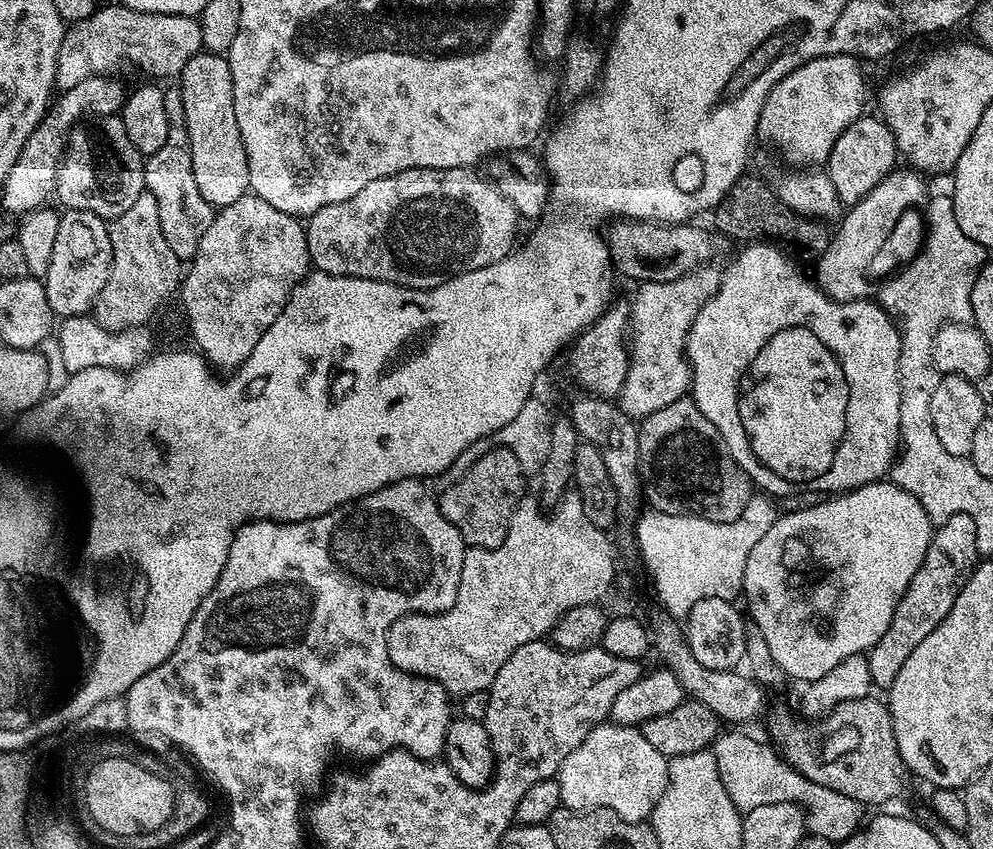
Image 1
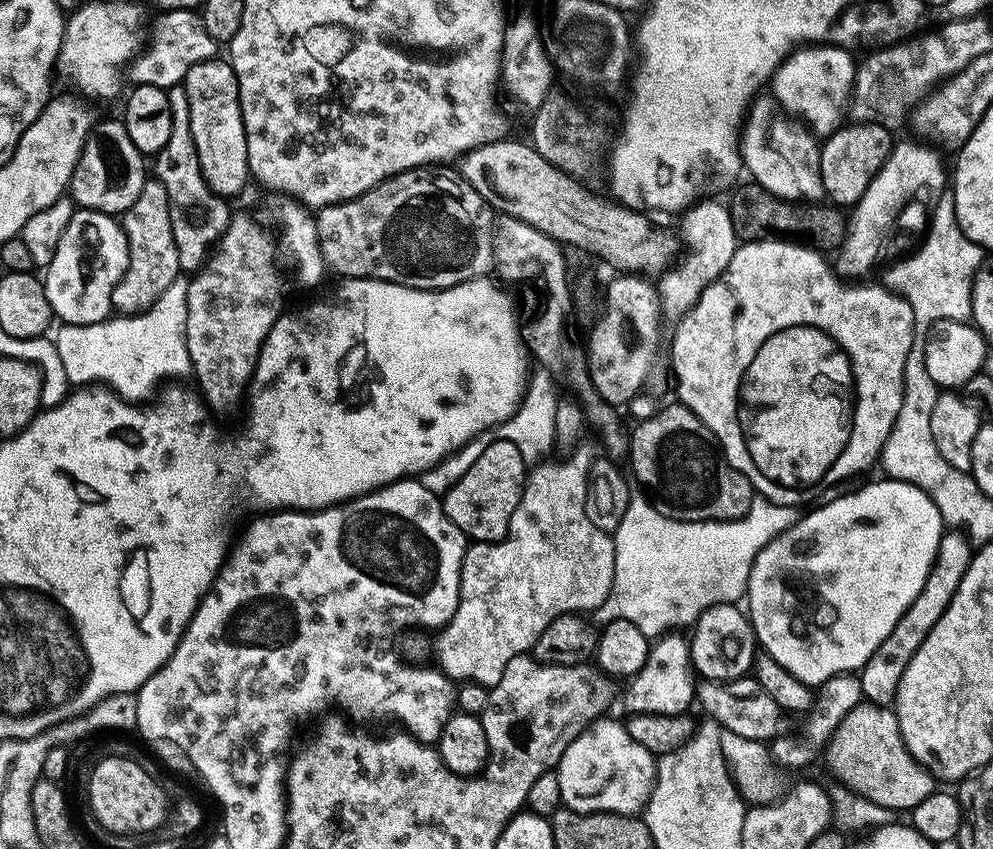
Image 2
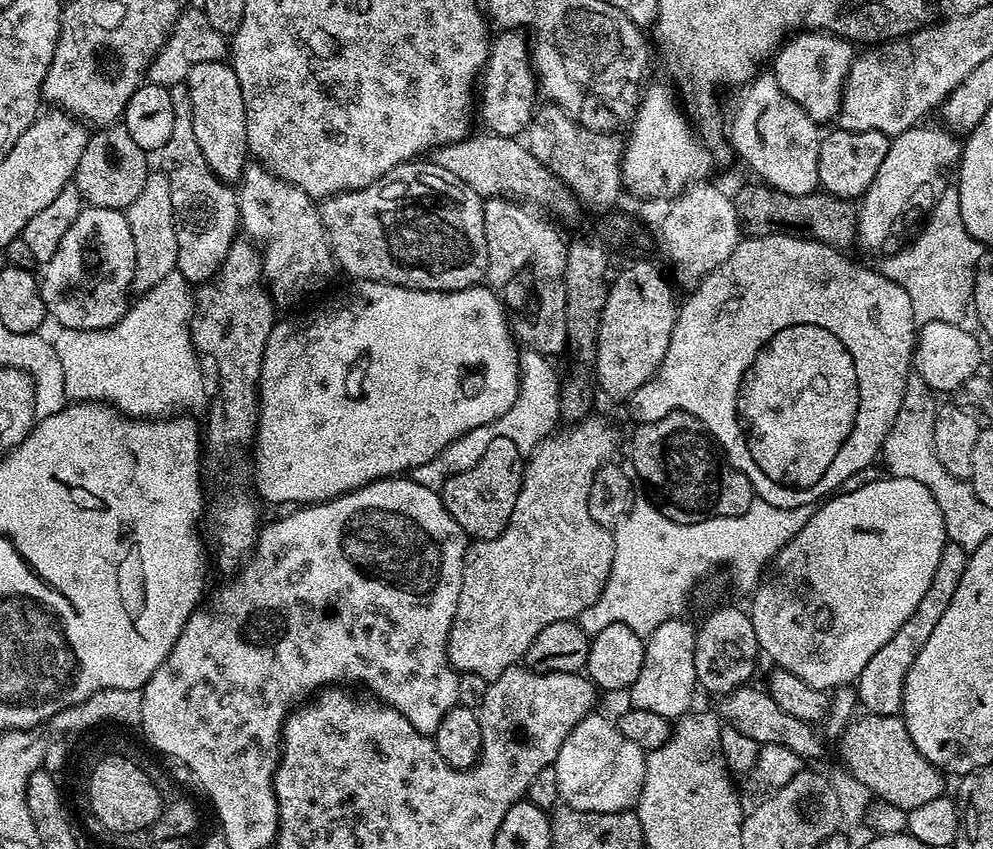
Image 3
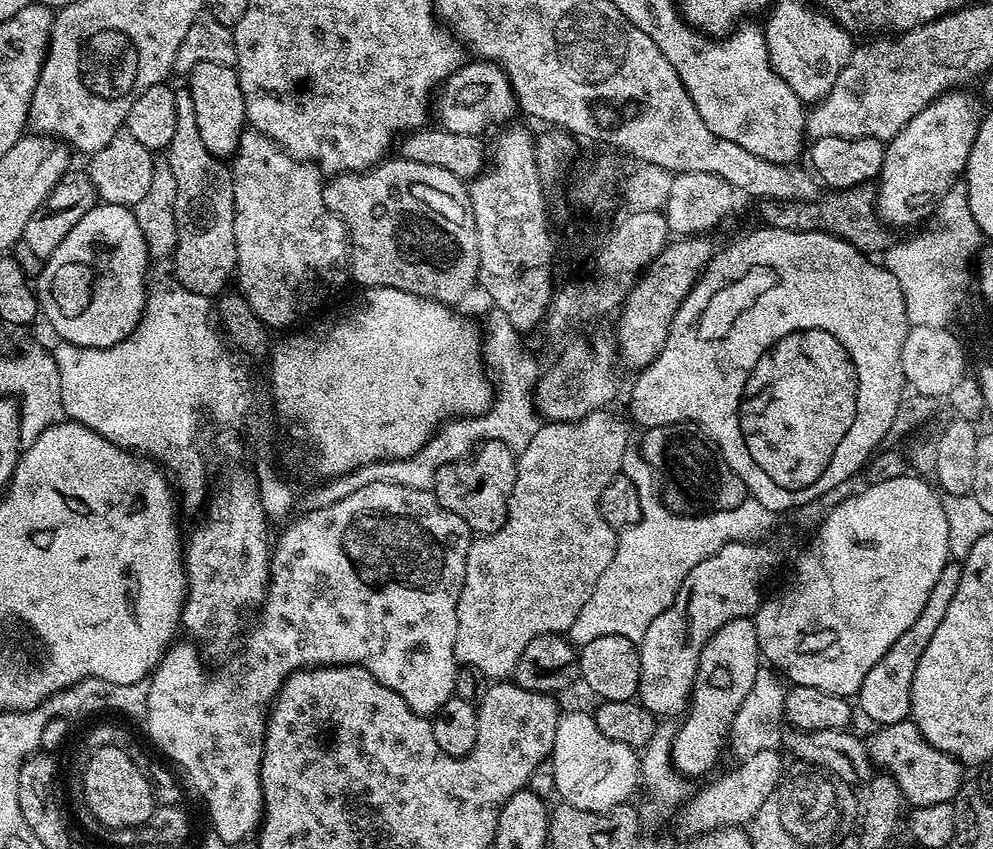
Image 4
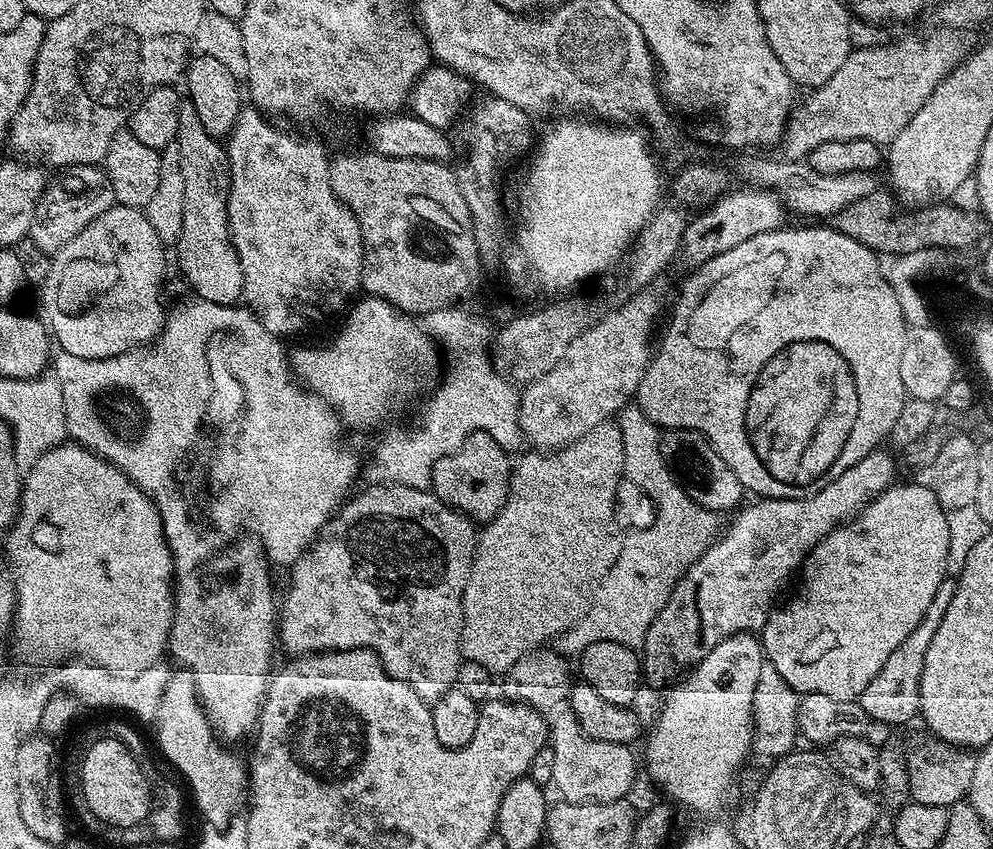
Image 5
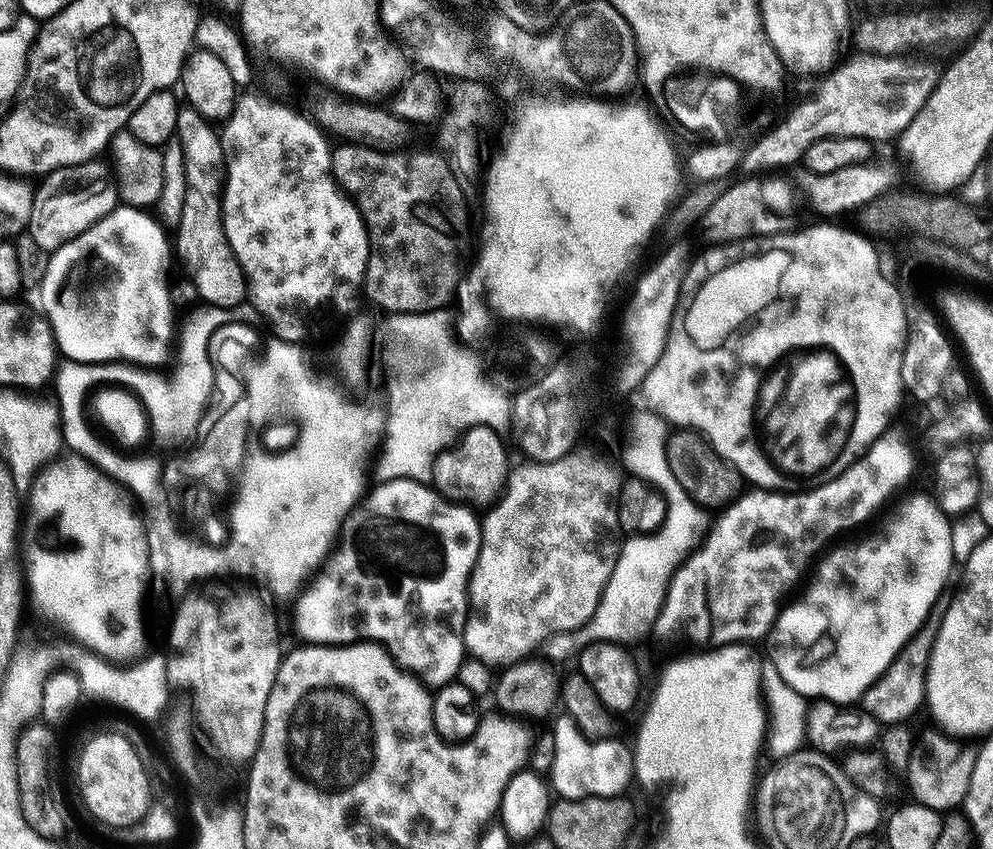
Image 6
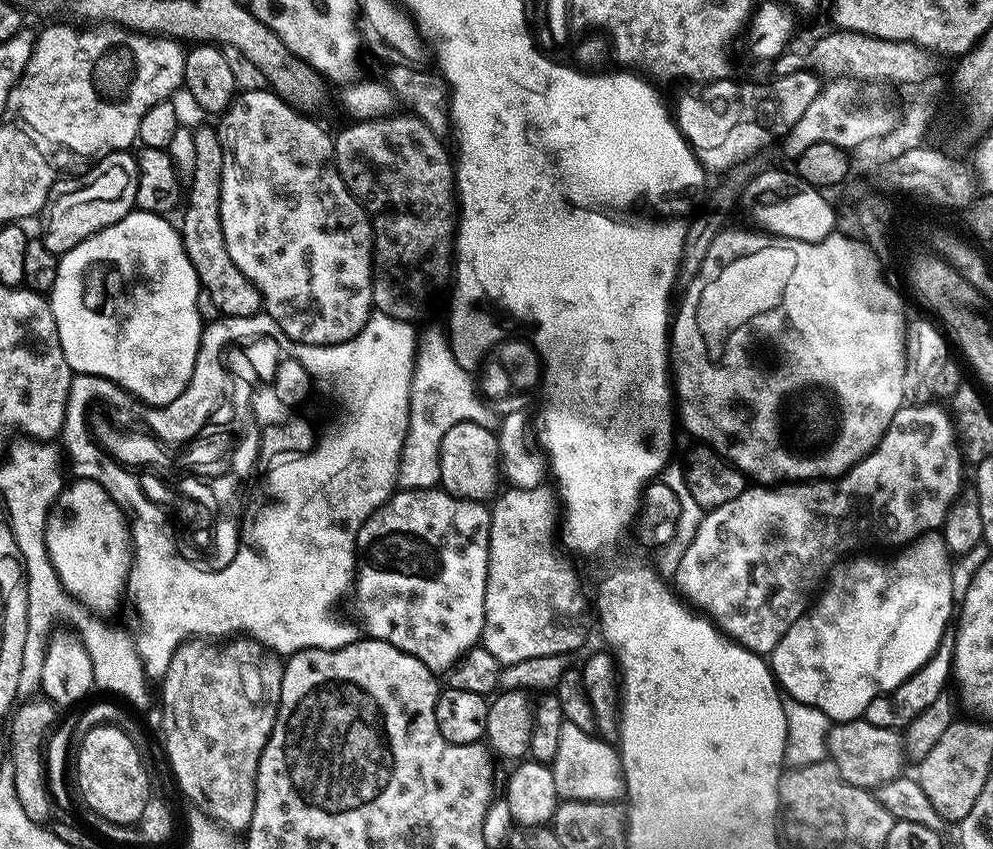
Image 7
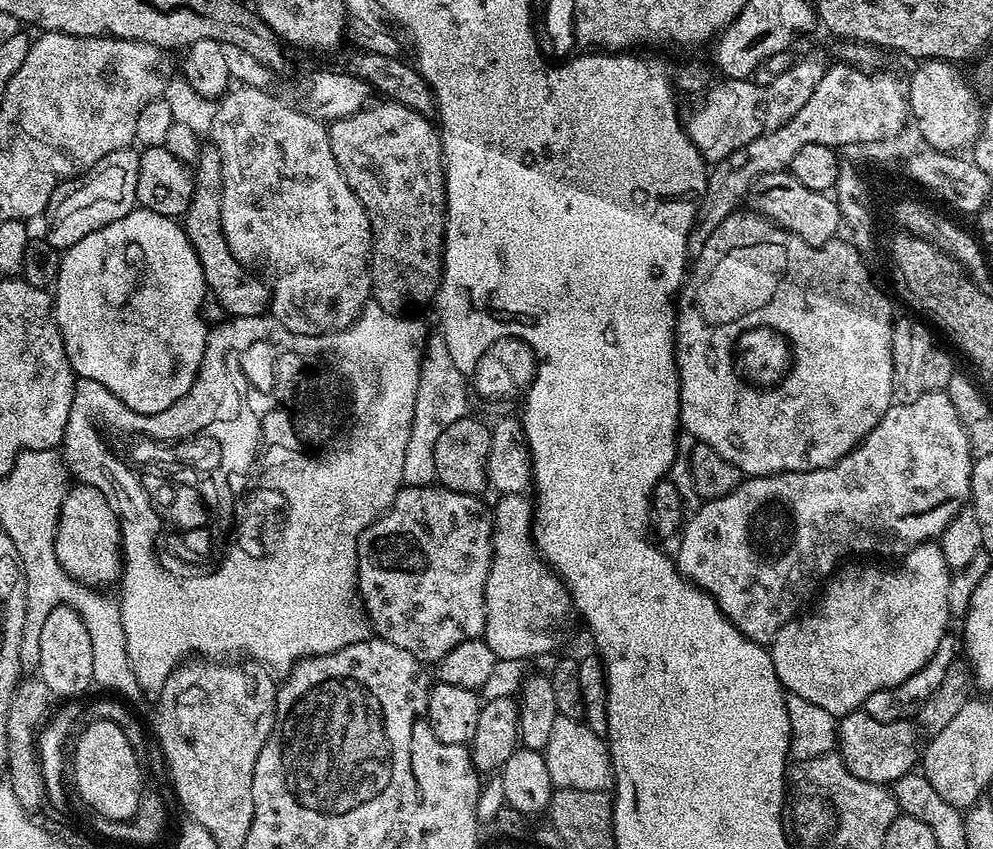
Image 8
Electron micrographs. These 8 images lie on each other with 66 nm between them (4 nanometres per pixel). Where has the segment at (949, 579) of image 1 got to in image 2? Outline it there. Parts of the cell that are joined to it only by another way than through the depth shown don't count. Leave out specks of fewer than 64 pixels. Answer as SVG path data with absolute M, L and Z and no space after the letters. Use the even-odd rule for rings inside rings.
M948 530L940 537L938 554L934 558L932 569L926 578L926 586L922 586L922 594L918 594L918 598L914 598L914 602L910 602L906 614L902 614L902 618L898 618L898 626L894 626L894 630L890 630L890 634L886 634L886 638L882 638L882 646L878 646L878 650L874 650L874 654L870 654L870 658L865 662L863 668L859 669L862 694L867 703L895 705L898 682L904 680L906 666L910 666L910 658L914 658L918 646L922 646L926 634L930 634L930 630L934 630L934 622L938 622L938 618L942 618L942 614L946 614L946 606L950 606L950 598L954 598L973 555L973 545L963 531Z

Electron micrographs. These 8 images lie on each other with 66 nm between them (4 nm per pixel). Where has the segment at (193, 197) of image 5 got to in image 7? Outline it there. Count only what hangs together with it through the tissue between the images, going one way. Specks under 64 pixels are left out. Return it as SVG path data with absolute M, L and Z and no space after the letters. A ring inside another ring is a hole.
M204 124L193 131L194 138L194 174L186 188L186 203L184 208L184 228L182 224L182 239L184 242L184 255L190 258L192 270L198 274L200 286L206 300L217 308L219 315L223 316L253 316L261 311L260 295L255 286L234 266L230 253L226 251L226 242L222 234L222 218L220 217L220 191L222 190L222 142L218 138L213 125Z

